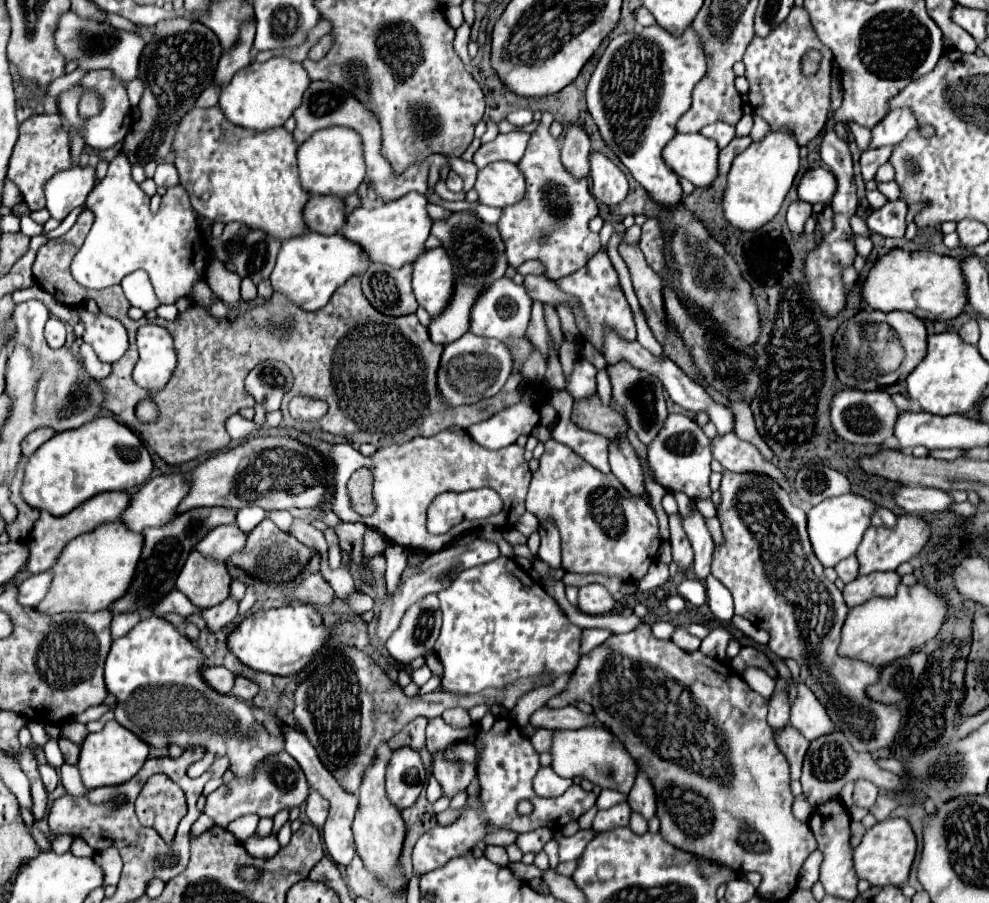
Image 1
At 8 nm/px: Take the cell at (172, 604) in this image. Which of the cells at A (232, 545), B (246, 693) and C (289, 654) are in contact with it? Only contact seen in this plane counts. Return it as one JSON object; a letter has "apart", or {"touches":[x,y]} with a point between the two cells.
{"A":"apart","B":"apart","C":"apart"}

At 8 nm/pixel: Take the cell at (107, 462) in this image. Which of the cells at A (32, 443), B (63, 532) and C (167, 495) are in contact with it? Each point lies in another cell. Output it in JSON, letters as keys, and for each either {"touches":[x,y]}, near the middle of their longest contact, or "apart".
{"A":{"touches":[41,445]},"B":{"touches":[82,503]},"C":{"touches":[143,484]}}

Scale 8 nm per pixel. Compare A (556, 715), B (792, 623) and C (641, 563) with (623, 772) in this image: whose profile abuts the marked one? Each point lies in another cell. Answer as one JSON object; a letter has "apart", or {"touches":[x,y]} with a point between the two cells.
{"A":{"touches":[577,728]},"B":"apart","C":"apart"}

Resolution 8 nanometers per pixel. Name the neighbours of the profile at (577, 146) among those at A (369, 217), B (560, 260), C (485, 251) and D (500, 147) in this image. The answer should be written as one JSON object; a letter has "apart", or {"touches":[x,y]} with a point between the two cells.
{"A":"apart","B":{"touches":[566,167]},"C":"apart","D":"apart"}

